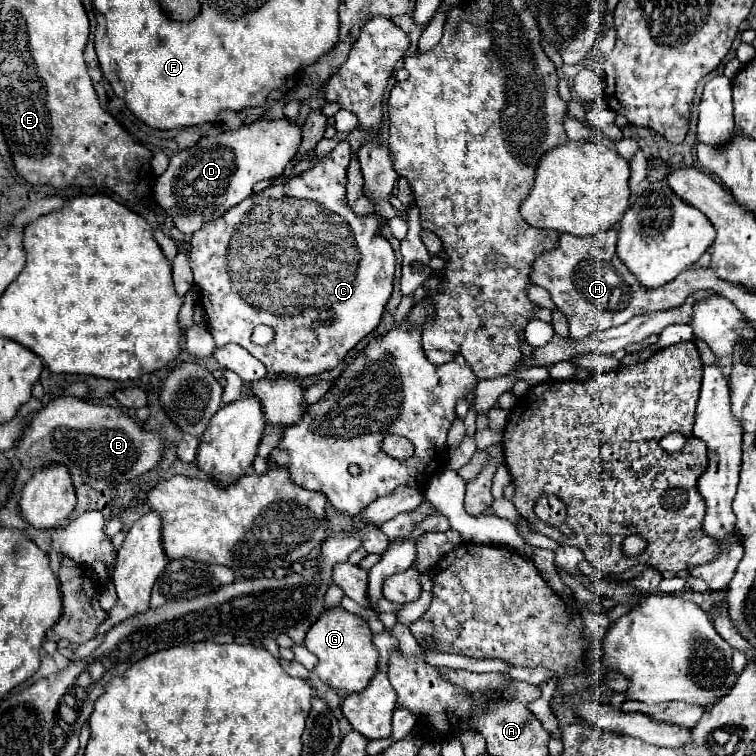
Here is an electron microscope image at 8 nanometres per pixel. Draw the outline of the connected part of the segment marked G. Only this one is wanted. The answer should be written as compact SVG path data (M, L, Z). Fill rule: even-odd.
M331 608L319 616L319 620L309 628L305 636L305 646L319 658L315 672L321 682L329 684L335 690L343 690L345 694L359 694L367 688L371 678L377 672L379 652L371 642L373 634L365 620L359 616L345 612L343 608Z

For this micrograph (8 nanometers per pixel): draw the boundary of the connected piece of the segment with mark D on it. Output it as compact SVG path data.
M285 118L257 120L233 132L205 136L193 148L171 156L169 168L157 178L155 200L173 218L177 230L193 236L205 222L243 202L257 182L279 178L293 160L299 142L301 126Z

